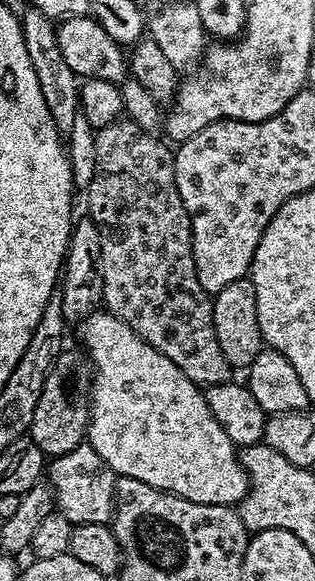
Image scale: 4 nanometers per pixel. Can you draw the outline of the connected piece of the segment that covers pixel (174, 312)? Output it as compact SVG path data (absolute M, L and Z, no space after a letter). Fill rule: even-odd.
M128 116L100 127L95 133L96 161L94 176L84 191L89 205L87 217L99 230L101 253L101 302L108 313L123 320L139 336L163 352L167 360L198 384L224 382L231 367L215 340L213 299L199 284L193 259L193 229L183 196L175 184L174 151L157 139L156 133L139 128Z

